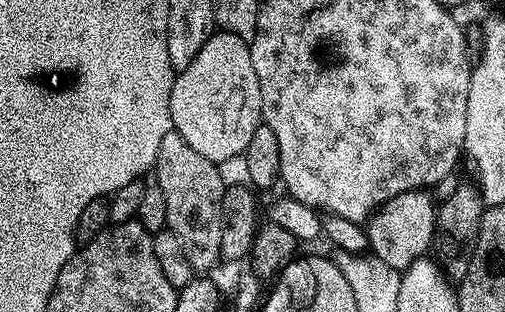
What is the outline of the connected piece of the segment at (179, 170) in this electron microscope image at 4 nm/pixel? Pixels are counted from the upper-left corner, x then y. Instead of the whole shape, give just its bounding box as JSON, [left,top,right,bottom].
[153,128,225,272]

